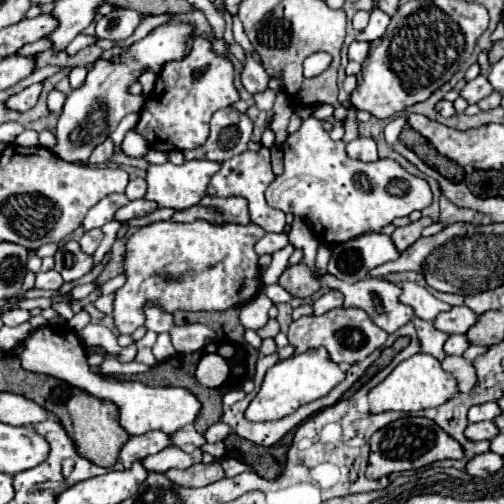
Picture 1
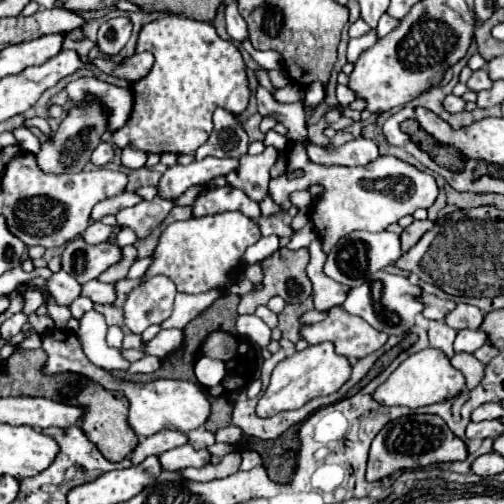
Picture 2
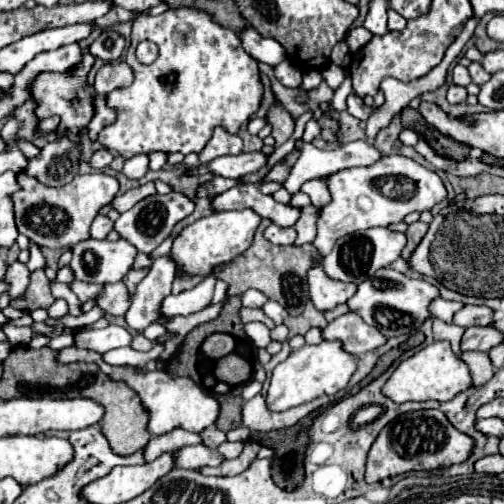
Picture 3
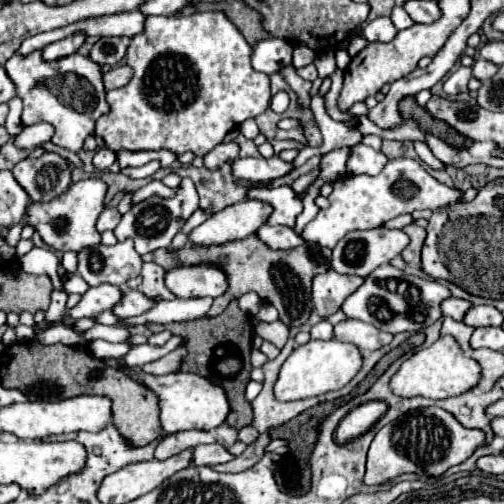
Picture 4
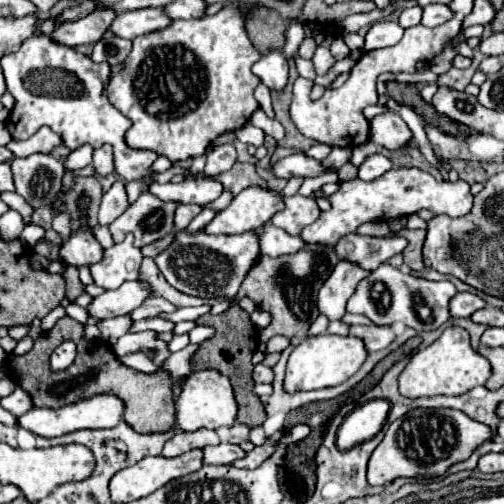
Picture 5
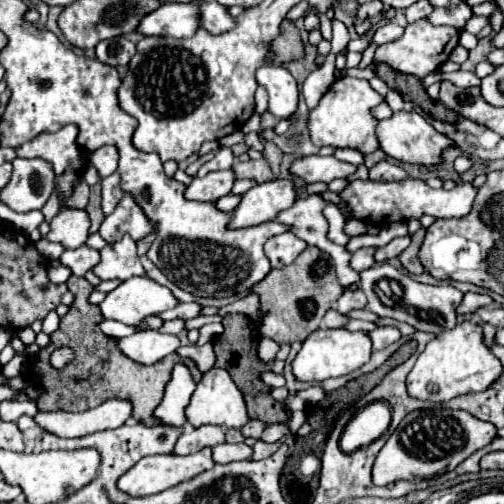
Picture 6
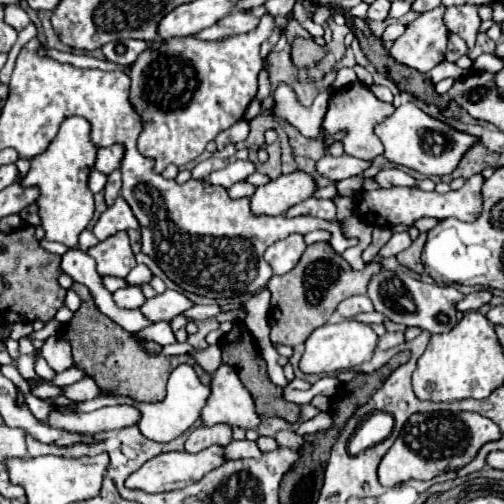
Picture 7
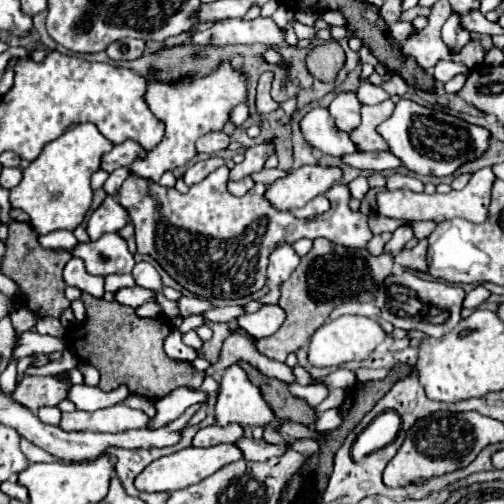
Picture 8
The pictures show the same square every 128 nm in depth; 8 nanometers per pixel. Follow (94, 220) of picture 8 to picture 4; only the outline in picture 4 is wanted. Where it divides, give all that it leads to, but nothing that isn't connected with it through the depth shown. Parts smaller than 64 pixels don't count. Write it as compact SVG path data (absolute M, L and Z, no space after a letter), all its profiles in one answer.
M184 178L180 188L178 188L178 194L174 198L152 196L152 198L140 202L140 204L134 204L132 210L122 216L120 224L114 228L114 234L116 234L118 242L124 242L126 238L132 238L134 244L136 244L138 254L146 254L146 252L152 252L156 248L166 248L196 208L198 208L196 188L194 188L192 180Z

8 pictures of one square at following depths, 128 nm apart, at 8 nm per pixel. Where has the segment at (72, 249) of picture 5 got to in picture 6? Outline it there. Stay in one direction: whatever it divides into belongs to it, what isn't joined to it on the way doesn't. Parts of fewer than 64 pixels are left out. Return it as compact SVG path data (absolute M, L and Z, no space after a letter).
M80 246L76 250L64 250L64 254L60 256L60 264L70 268L74 276L84 276L98 262L100 262L98 250L92 250L88 246Z

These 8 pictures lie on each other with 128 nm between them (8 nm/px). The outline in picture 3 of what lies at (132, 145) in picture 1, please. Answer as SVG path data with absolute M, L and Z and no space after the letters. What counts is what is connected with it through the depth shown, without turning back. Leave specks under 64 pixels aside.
M132 156L126 160L122 170L130 180L142 180L148 172L148 156Z

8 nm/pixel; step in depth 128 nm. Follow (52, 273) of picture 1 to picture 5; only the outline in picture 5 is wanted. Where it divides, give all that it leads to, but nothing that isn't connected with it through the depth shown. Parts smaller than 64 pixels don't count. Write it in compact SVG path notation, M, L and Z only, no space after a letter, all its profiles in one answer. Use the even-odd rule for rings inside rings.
M128 280L116 290L106 290L102 296L96 296L88 306L88 314L94 318L116 318L122 314L132 314L144 300L152 296L152 286L144 280ZM62 306L54 308L50 314L46 314L46 316L42 318L42 330L52 330L52 328L54 328L54 324L56 324L64 314L66 314L66 312L64 312L64 308L62 308Z

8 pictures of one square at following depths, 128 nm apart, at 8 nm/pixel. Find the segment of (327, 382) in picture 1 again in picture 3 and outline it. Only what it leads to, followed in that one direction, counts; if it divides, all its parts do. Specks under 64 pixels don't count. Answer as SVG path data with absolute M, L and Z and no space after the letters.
M324 340L316 346L306 344L300 350L294 350L284 362L280 362L274 368L266 404L272 412L280 412L310 402L324 394L336 394L348 384L354 372L356 372L356 358L350 352L344 352L340 340L332 340L332 342Z

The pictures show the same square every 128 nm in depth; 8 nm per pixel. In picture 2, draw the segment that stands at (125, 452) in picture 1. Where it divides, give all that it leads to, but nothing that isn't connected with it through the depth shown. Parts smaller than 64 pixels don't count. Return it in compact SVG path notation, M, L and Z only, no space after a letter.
M162 430L158 434L154 434L154 436L142 438L140 444L136 446L136 450L130 454L130 458L132 458L134 464L140 464L148 456L154 456L154 454L160 456L162 452L172 450L172 448L182 446L182 444L188 444L188 436L186 434L176 432L176 430Z

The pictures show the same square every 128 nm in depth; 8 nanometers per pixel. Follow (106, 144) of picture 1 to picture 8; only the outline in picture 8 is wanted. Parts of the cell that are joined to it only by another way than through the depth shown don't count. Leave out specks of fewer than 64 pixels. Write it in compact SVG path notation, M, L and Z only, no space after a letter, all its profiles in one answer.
M122 142L118 146L114 146L110 150L110 154L104 154L102 156L102 170L106 172L114 172L116 168L122 168L122 166L130 166L132 160L136 160L136 156L144 156L144 148L138 144L138 142Z

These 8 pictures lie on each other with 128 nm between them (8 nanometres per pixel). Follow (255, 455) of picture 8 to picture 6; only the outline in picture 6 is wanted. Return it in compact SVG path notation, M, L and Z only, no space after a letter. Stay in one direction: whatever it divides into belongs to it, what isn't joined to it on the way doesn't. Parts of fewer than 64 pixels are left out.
M218 444L212 448L214 450L214 462L218 464L228 464L228 462L236 462L236 460L248 460L252 458L252 448L248 444Z

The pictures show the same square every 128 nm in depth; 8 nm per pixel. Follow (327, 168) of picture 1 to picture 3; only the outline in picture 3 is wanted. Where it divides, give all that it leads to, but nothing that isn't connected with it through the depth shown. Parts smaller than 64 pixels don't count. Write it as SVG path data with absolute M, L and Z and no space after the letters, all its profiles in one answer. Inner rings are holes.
M312 70L312 72L304 72L304 80L302 80L302 90L312 90L322 82L322 74L320 70ZM400 154L382 156L374 166L368 168L336 172L328 178L328 190L332 194L332 202L320 210L318 234L314 238L314 246L322 256L326 256L336 240L346 234L400 222L410 212L432 210L448 196L440 176L434 170L428 170L412 158Z

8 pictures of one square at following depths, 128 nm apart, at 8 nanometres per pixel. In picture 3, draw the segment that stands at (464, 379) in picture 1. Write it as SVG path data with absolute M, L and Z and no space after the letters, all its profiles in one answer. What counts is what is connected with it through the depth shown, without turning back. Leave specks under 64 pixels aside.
M464 352L462 360L468 364L476 388L484 386L494 376L494 366L486 352Z

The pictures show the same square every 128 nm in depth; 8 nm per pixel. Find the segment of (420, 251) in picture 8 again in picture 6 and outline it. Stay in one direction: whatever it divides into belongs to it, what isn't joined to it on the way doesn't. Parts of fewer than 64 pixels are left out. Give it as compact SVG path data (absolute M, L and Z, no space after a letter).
M420 228L420 230L412 236L412 244L398 256L400 262L402 262L402 266L404 266L410 274L422 274L422 272L424 272L424 268L422 268L422 264L420 264L420 260L418 260L418 250L420 250L420 246L422 246L424 234L426 234L426 230Z

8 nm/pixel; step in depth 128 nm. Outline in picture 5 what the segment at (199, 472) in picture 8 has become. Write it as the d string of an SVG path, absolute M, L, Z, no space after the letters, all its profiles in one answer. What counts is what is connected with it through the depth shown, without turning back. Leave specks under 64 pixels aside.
M192 450L192 452L186 452L182 456L176 456L176 458L164 458L164 456L146 456L142 458L140 462L120 470L112 480L110 480L110 496L114 502L132 502L132 500L138 500L138 498L144 498L152 492L156 492L158 488L162 488L164 484L168 484L170 480L176 480L180 476L186 476L186 474L192 474L196 470L200 470L204 466L202 462L202 456L204 452L202 450Z

